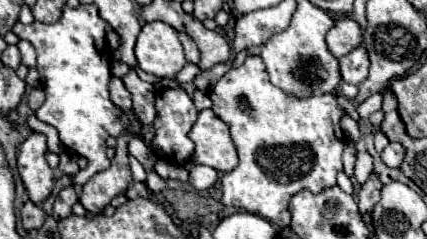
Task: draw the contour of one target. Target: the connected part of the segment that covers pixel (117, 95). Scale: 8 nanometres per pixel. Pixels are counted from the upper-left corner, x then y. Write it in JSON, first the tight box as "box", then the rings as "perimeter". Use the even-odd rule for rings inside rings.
{"box":[109,78,131,108],"perimeter":[[[111,78],[109,82],[109,90],[111,90],[111,100],[115,106],[119,108],[129,108],[131,106],[131,92],[125,88],[121,78]]]}

